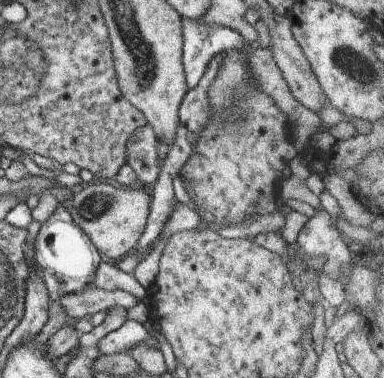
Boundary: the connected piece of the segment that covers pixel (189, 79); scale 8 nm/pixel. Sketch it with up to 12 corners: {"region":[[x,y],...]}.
{"region":[[181,19],[181,64],[193,90],[209,61],[228,50],[252,53],[236,30]]}

